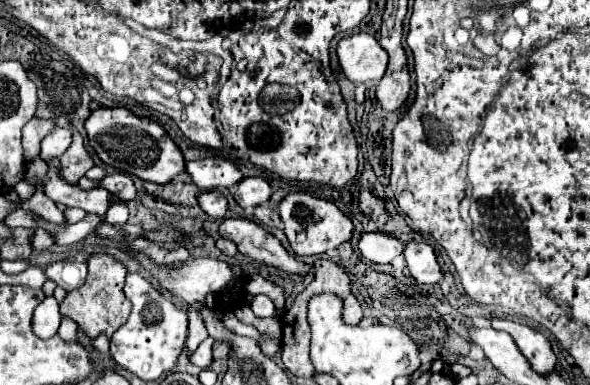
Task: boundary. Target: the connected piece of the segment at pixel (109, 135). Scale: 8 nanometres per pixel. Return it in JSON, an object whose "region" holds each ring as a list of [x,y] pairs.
{"region":[[[117,107],[117,109],[97,109],[85,121],[89,145],[97,153],[97,157],[123,173],[135,175],[145,181],[153,183],[169,183],[175,175],[185,169],[183,155],[179,147],[171,141],[171,137],[151,119],[135,117],[131,111]]]}

